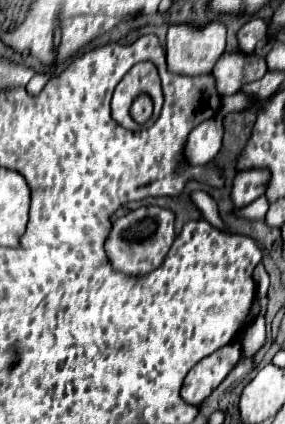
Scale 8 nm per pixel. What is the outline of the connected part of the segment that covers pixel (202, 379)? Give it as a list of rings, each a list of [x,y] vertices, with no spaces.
[[[235,340],[211,356],[203,358],[185,377],[185,384],[180,391],[185,402],[192,405],[201,404],[221,384],[221,380],[231,372],[241,354],[241,342]]]

